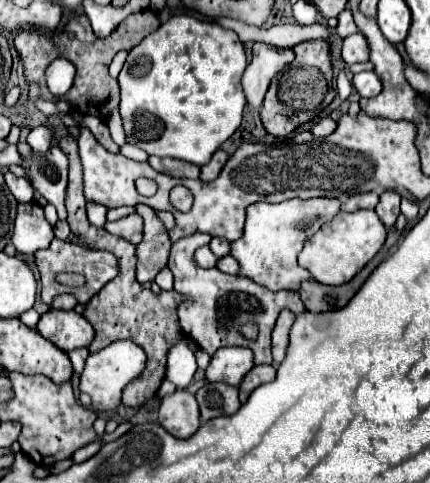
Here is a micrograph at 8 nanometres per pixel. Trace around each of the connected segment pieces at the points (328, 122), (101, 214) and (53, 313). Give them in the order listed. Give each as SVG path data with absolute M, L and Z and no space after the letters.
M323 118L323 120L319 120L315 126L313 126L313 134L315 136L329 136L331 132L335 132L335 128L337 128L337 124L335 124L335 120L331 120L331 118Z
M87 204L87 216L89 216L89 222L93 226L103 228L105 222L107 222L105 220L105 214L107 214L107 210L103 206L99 206L99 204Z
M49 310L41 316L37 330L43 338L69 352L73 348L89 346L93 340L93 326L75 310Z

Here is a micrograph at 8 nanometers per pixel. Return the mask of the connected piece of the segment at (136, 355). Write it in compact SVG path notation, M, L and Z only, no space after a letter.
M129 340L113 342L105 346L99 352L93 352L85 360L85 368L81 372L81 384L79 390L87 392L91 396L91 404L95 410L105 412L105 410L115 410L121 404L121 392L125 384L129 384L135 376L139 376L145 368L145 352Z

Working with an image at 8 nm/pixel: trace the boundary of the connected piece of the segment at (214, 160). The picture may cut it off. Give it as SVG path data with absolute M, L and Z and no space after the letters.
M217 150L213 156L211 156L211 160L205 164L205 166L201 166L201 180L203 182L211 182L211 180L215 180L217 176L219 176L219 172L221 172L221 168L223 168L223 164L227 162L227 154L223 152L223 150Z

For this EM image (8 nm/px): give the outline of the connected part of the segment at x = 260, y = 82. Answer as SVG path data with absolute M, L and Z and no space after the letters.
M255 44L253 58L243 74L243 92L251 108L261 108L261 102L271 78L283 72L293 60L295 60L295 52L291 48Z

